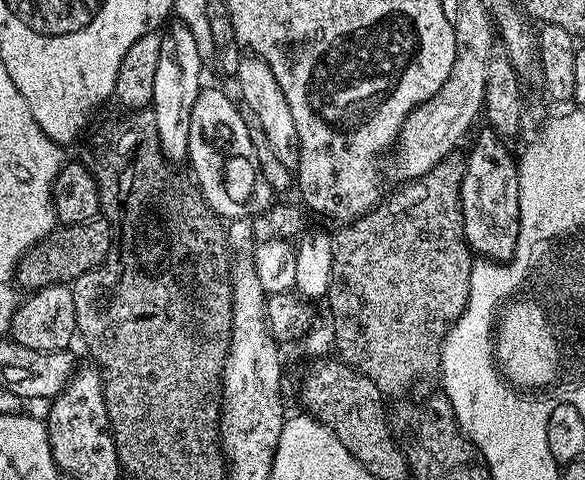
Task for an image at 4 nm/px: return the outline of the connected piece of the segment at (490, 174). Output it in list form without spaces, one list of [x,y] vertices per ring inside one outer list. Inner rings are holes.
[[[484,130],[477,136],[469,156],[464,157],[465,173],[461,183],[461,213],[463,214],[463,230],[465,241],[469,243],[470,252],[489,262],[508,262],[519,238],[519,163],[516,155],[509,153],[504,139],[492,130]]]

